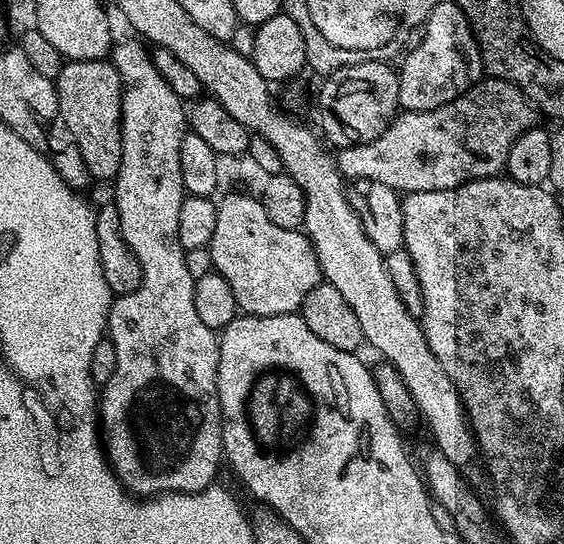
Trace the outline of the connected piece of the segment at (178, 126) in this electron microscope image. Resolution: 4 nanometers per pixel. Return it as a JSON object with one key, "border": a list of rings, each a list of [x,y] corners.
{"border":[[[131,41],[117,43],[111,53],[111,61],[117,73],[120,74],[122,88],[122,153],[120,154],[120,170],[112,181],[114,196],[112,202],[120,214],[120,230],[124,234],[124,242],[136,254],[136,262],[140,262],[142,281],[134,292],[123,296],[114,296],[110,313],[106,319],[106,336],[112,342],[116,350],[116,370],[112,370],[112,378],[104,385],[100,392],[98,405],[98,419],[100,421],[100,440],[104,445],[106,461],[111,470],[116,473],[118,480],[125,486],[127,492],[139,497],[149,498],[160,496],[163,492],[199,492],[211,487],[218,476],[218,467],[223,467],[224,453],[222,450],[222,411],[220,410],[220,398],[218,397],[218,363],[220,362],[220,350],[218,342],[219,333],[215,329],[204,326],[204,321],[196,314],[196,302],[194,301],[194,282],[192,274],[188,274],[188,266],[184,266],[186,249],[183,248],[178,231],[180,230],[180,206],[184,199],[182,175],[180,174],[180,145],[188,130],[188,114],[184,109],[184,102],[178,95],[172,93],[159,72],[150,62],[149,55],[132,50]]]}

